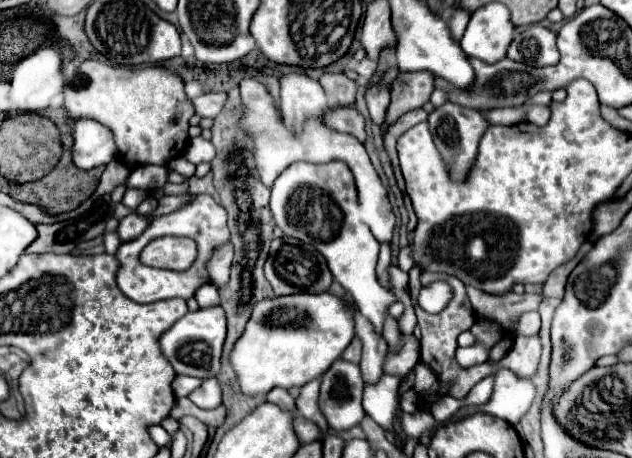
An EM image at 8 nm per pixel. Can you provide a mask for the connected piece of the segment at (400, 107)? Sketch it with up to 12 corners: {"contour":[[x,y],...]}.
{"contour":[[431,72],[397,74],[381,134],[433,92]]}

